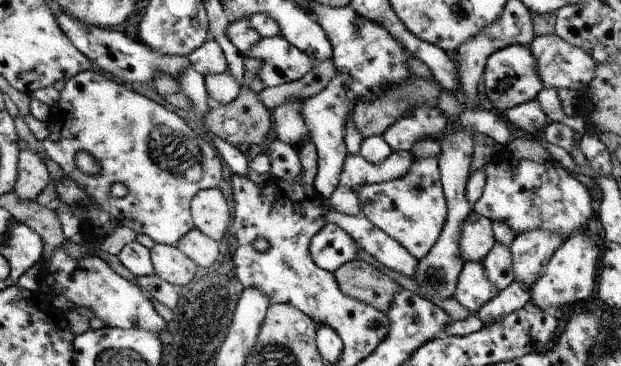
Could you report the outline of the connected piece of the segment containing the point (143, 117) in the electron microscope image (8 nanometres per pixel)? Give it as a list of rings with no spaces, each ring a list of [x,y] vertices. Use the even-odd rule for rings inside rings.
[[[88,70],[77,73],[76,76],[64,83],[64,88],[61,90],[60,94],[61,99],[51,107],[51,114],[49,120],[46,122],[49,135],[47,139],[41,141],[41,147],[44,148],[47,157],[50,157],[54,163],[58,163],[65,175],[72,177],[74,181],[88,190],[93,201],[97,202],[98,205],[102,205],[102,209],[108,209],[110,213],[114,215],[114,219],[118,221],[119,225],[130,227],[136,234],[146,234],[150,239],[153,239],[156,244],[176,246],[178,241],[195,227],[192,214],[193,197],[202,190],[218,187],[218,183],[220,183],[220,179],[222,179],[222,161],[220,161],[221,155],[218,155],[219,151],[216,151],[204,137],[196,135],[196,131],[190,129],[188,123],[186,123],[182,117],[178,117],[176,112],[168,111],[168,109],[162,107],[160,103],[154,103],[152,99],[148,99],[148,97],[140,95],[140,93],[136,93],[136,91],[132,91],[132,89],[126,89],[122,83],[114,83],[114,79],[108,79],[106,75],[102,75],[102,73],[98,73],[98,71]],[[80,151],[87,152],[98,161],[101,166],[101,171],[98,174],[88,175],[77,167],[75,156]],[[115,183],[126,185],[128,188],[126,196],[118,199],[112,195],[112,185]]]

